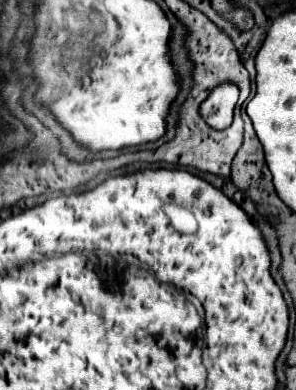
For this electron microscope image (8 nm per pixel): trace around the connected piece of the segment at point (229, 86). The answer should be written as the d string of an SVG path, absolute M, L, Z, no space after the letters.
M219 83L209 97L199 105L199 115L207 121L213 129L227 129L233 123L233 109L239 99L239 87L235 83Z

